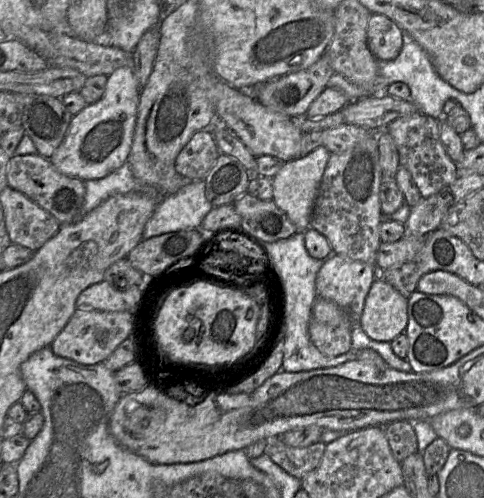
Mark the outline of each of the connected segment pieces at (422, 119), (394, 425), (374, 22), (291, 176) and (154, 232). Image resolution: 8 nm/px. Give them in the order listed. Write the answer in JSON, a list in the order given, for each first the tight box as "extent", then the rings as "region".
[{"extent":[387,112,459,198],"region":[[[415,112],[394,120],[387,127],[399,154],[399,165],[410,172],[422,198],[438,193],[459,177],[456,164],[450,159],[441,142],[440,123],[437,119]]]},{"extent":[384,421,418,463],"region":[[[395,421],[384,427],[391,452],[399,463],[402,463],[411,454],[418,452],[418,441],[413,423]]]},{"extent":[367,14,404,61],"region":[[[371,14],[367,26],[367,45],[378,60],[391,61],[403,47],[404,32],[387,16]]]},{"extent":[273,146,329,232],"region":[[[320,146],[305,156],[284,162],[273,177],[273,200],[296,226],[297,232],[304,232],[310,227],[312,208],[329,156],[328,149]]]},{"extent":[142,181,212,240],"region":[[[192,181],[176,193],[159,199],[144,227],[142,240],[169,232],[199,229],[212,208],[206,197],[205,183]]]}]

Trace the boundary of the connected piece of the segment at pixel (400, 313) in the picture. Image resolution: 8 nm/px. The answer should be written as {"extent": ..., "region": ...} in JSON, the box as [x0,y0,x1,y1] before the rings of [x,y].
{"extent":[359,278,408,343],"region":[[[377,278],[366,297],[359,326],[371,339],[390,343],[407,327],[407,308],[408,298]]]}

